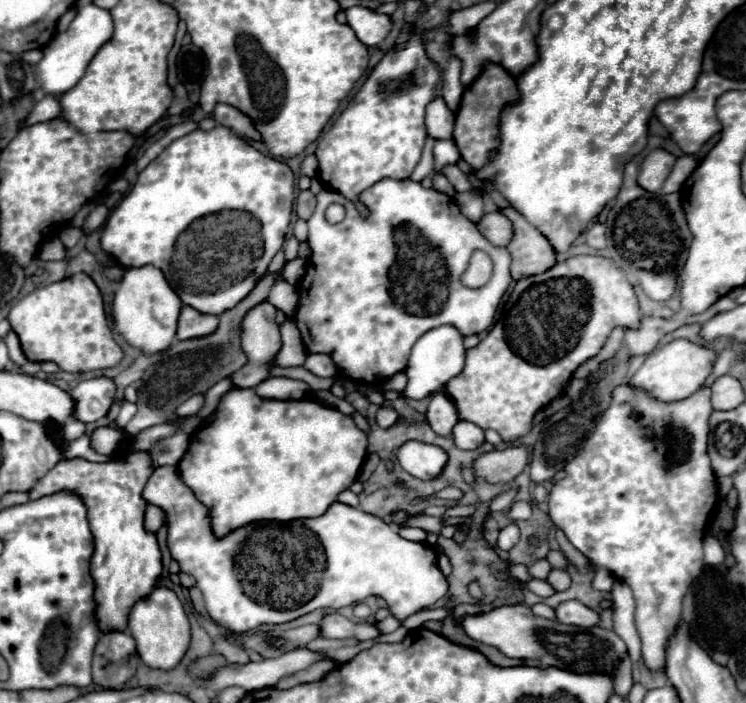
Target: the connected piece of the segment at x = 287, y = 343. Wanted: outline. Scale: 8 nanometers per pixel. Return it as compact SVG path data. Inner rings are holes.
M285 320L281 324L281 350L275 356L275 364L289 368L289 366L303 366L307 358L307 350L301 342L299 330L295 328L293 320Z

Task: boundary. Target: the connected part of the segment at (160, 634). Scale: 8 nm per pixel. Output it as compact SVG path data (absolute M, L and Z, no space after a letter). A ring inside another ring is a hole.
M167 586L155 588L147 598L139 600L133 606L129 614L127 632L137 642L137 652L139 652L141 662L153 670L173 670L183 660L189 648L189 640L191 640L189 620L185 616L183 604L175 596L175 592L169 590Z

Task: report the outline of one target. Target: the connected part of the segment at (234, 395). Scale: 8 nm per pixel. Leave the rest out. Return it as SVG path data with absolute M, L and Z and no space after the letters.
M233 388L221 396L217 410L207 426L199 428L193 444L181 458L177 470L181 482L189 486L195 498L207 506L211 532L217 538L259 520L291 522L317 518L337 502L337 496L355 482L367 454L367 436L355 426L351 416L317 400L267 400L255 388Z

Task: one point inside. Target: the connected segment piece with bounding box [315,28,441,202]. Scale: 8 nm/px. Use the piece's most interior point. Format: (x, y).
(380, 135)

